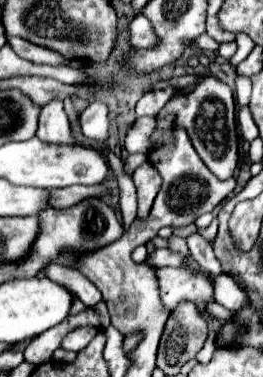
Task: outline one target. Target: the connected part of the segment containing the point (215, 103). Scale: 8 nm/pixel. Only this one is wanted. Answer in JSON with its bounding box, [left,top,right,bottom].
[160,78,240,180]

